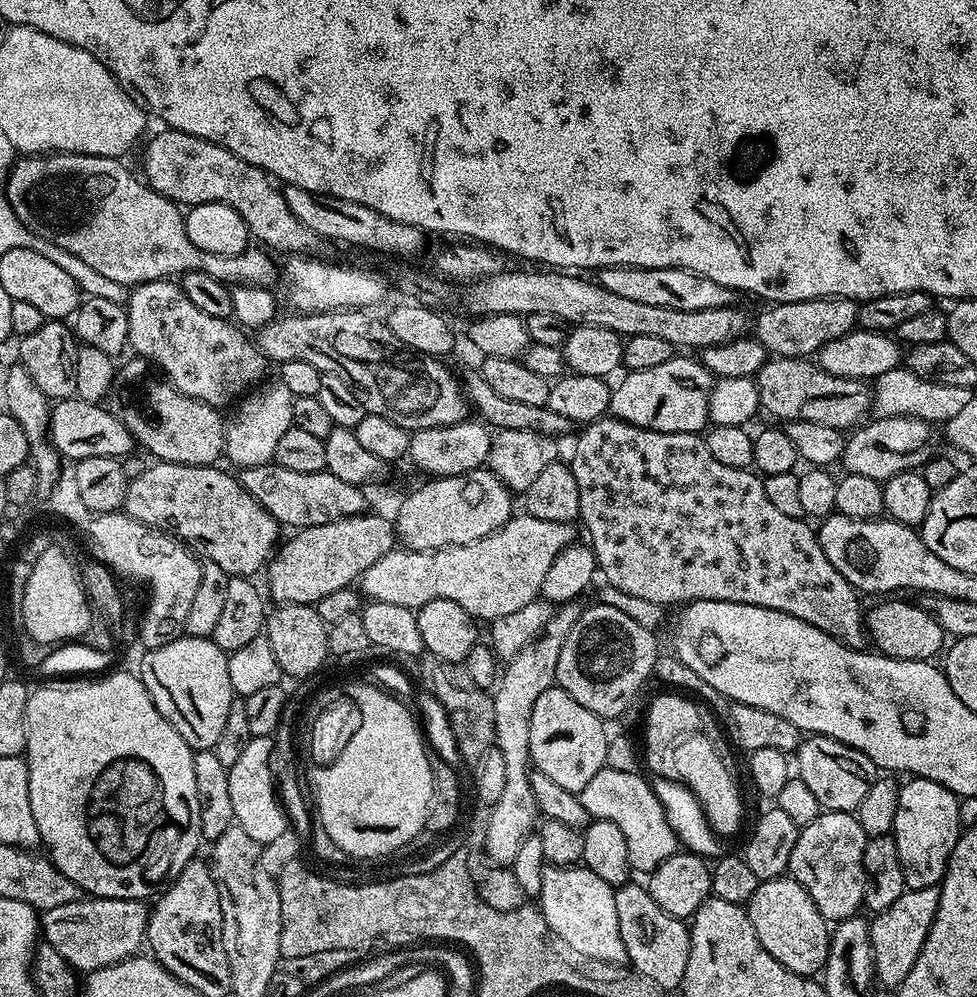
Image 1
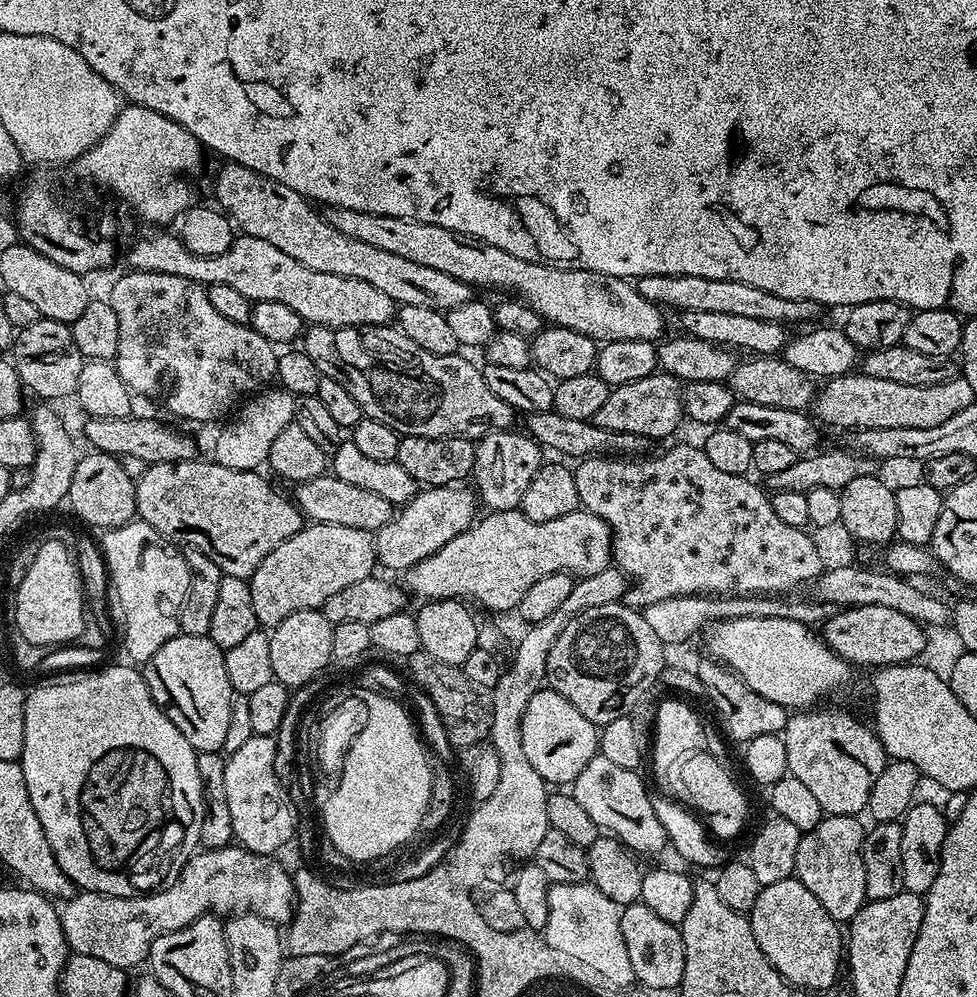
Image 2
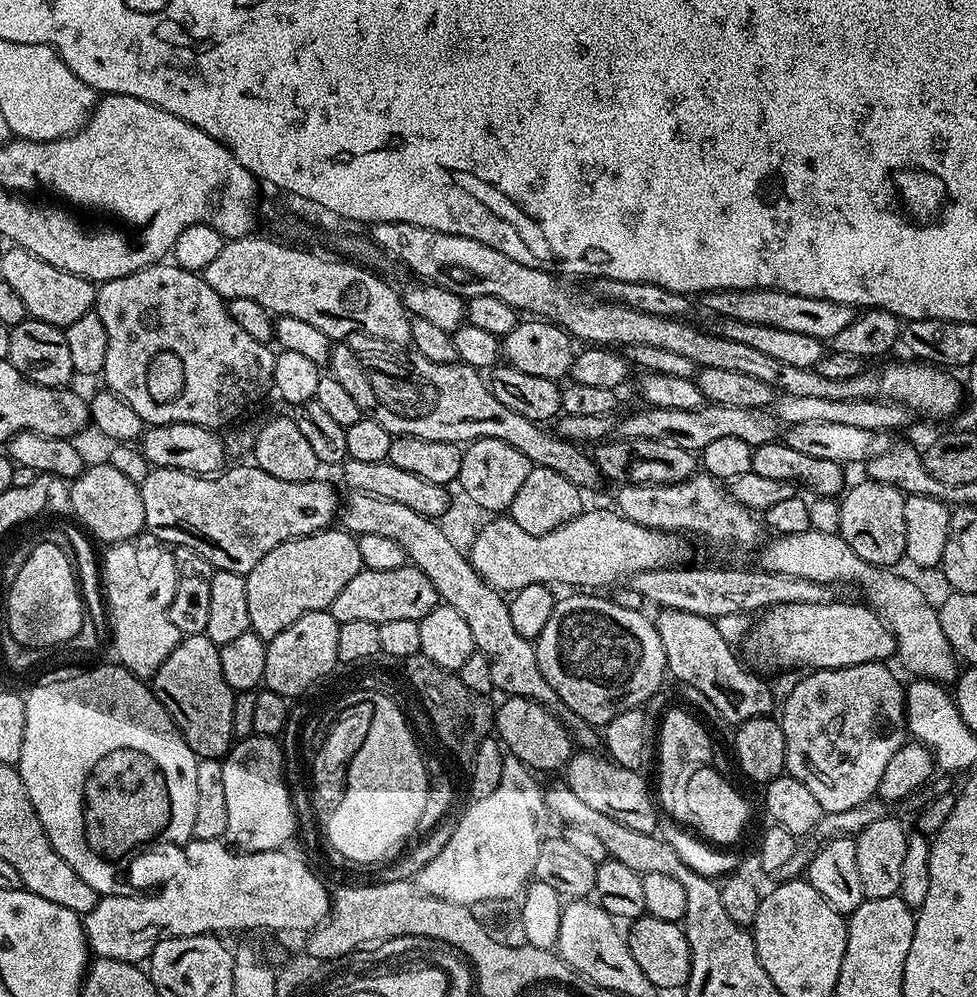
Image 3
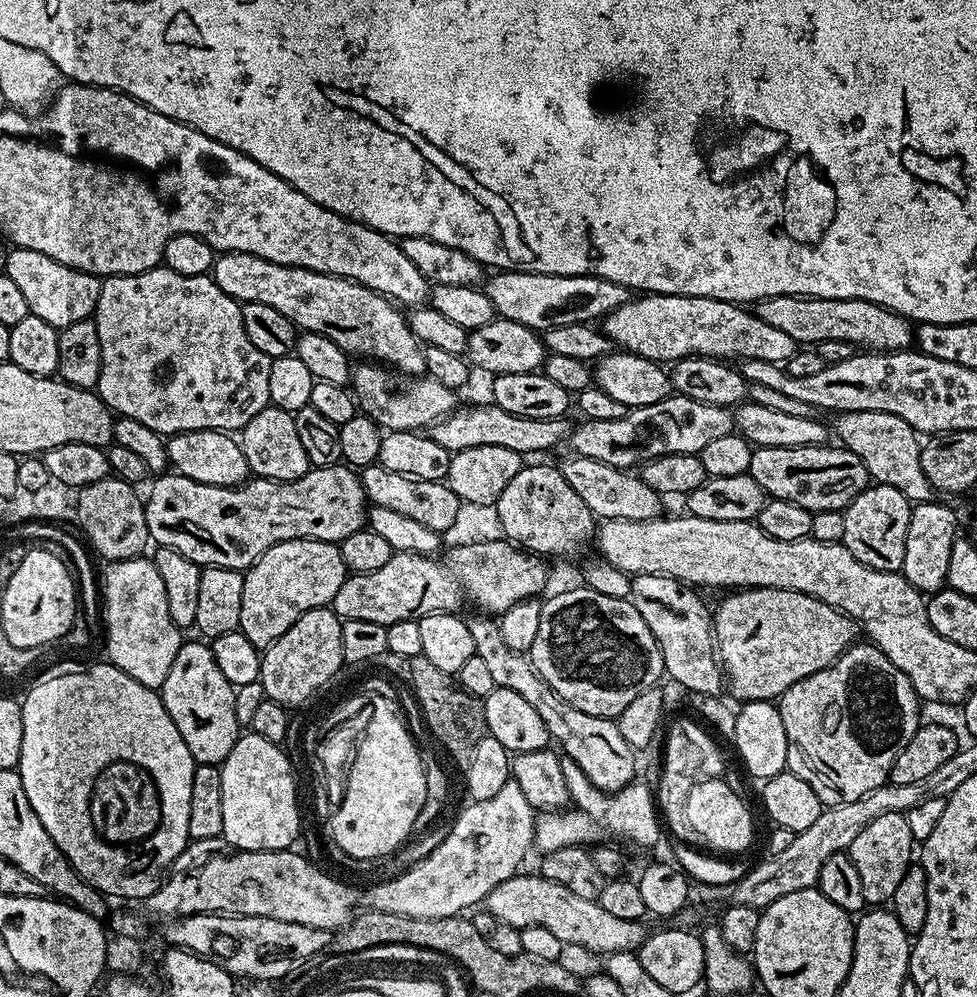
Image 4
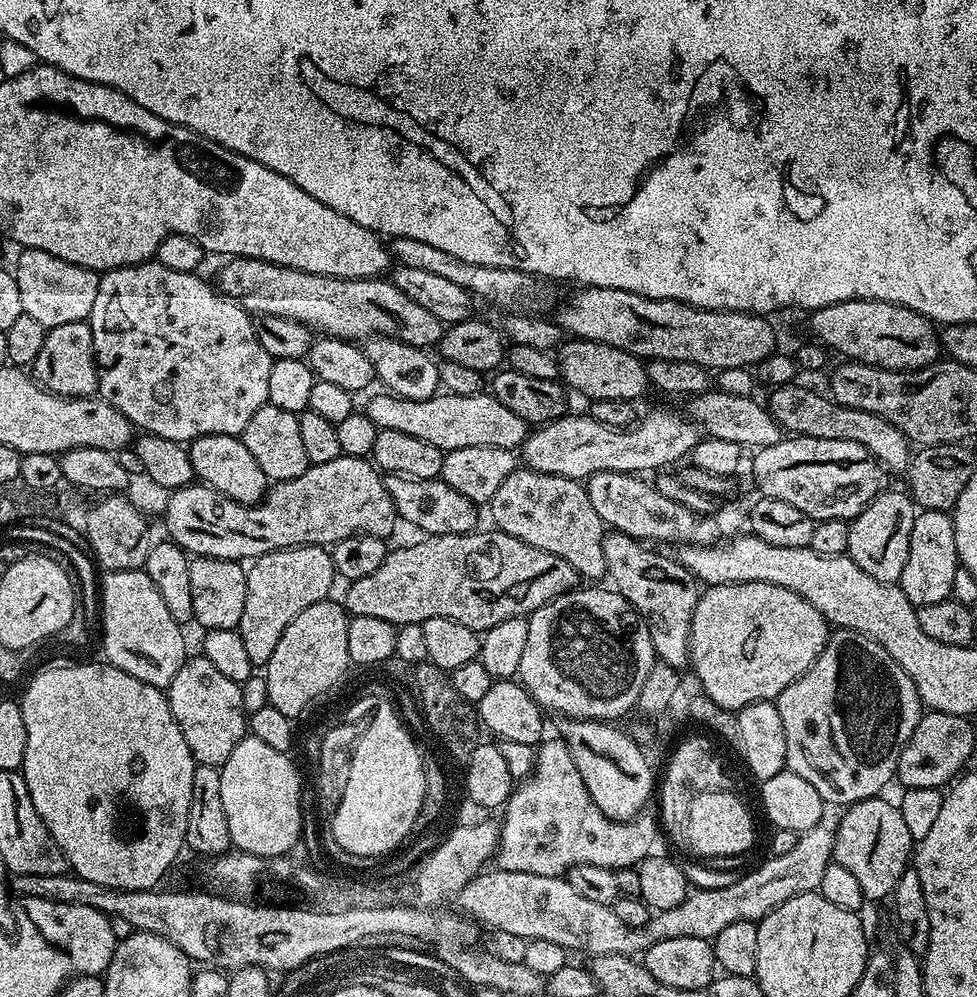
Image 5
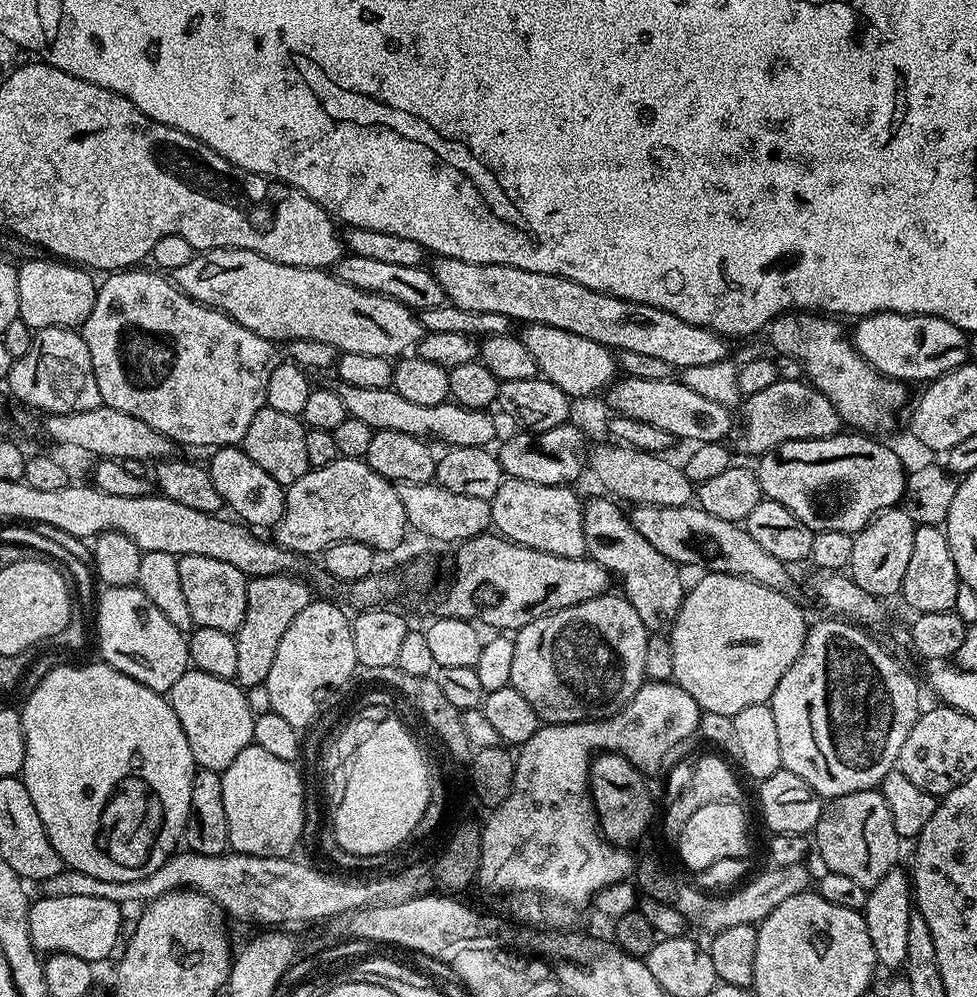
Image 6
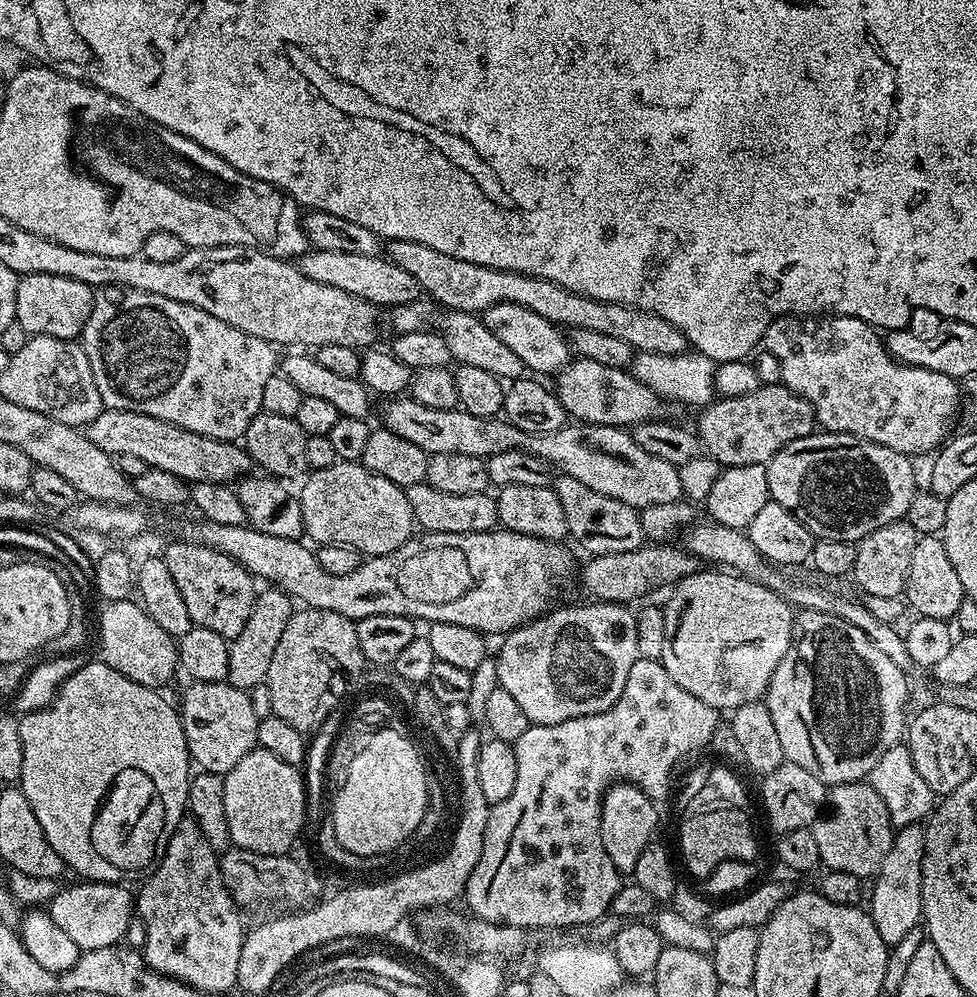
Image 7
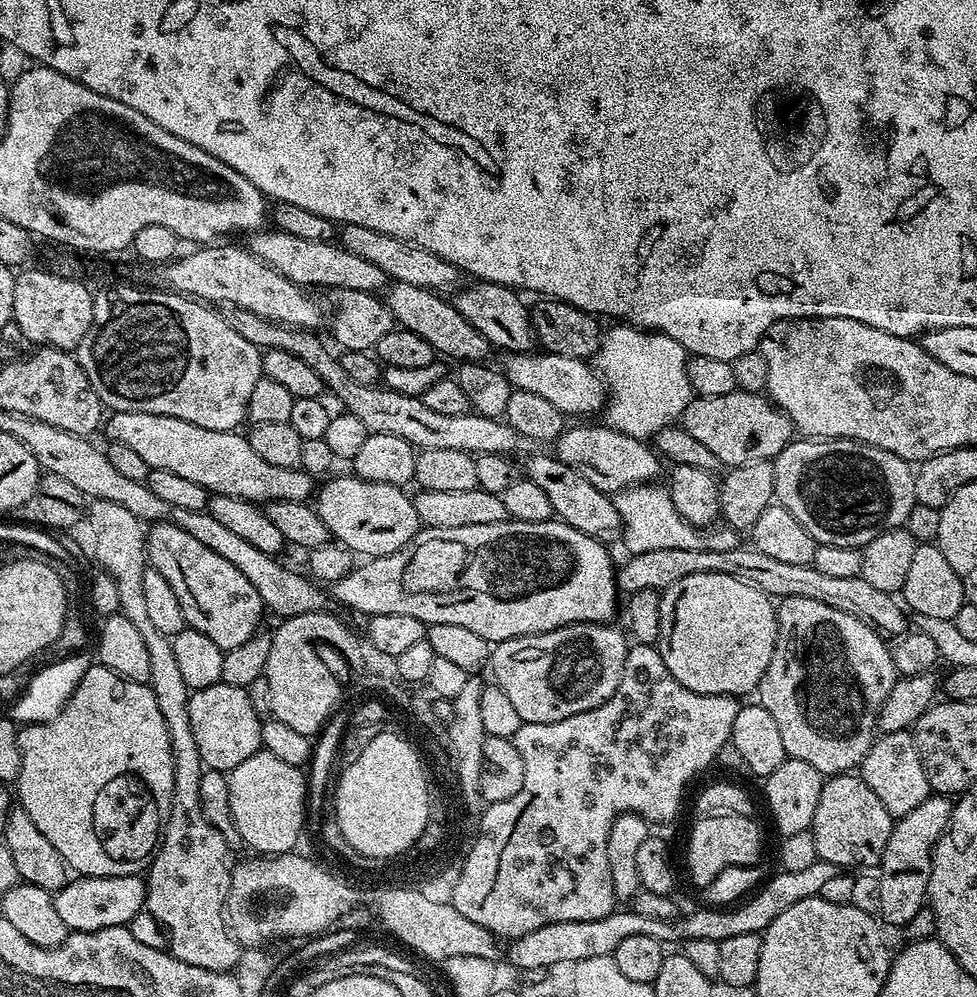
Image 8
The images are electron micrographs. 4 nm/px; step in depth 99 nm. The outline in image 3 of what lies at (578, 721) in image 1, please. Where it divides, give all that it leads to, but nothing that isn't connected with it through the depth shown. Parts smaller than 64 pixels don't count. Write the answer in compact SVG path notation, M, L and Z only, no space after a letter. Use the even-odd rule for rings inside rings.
M509 696L501 701L494 712L494 732L501 745L537 773L563 769L574 754L574 740L564 721L526 696Z

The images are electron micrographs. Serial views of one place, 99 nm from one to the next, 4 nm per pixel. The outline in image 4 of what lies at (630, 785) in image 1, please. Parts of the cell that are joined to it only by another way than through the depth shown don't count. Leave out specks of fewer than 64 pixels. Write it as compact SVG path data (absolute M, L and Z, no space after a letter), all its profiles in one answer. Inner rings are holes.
M561 755L560 761L562 774L566 778L569 801L574 808L576 804L580 812L557 810L537 815L534 841L537 853L562 850L566 846L592 846L605 838L612 838L608 836L617 836L620 840L629 840L630 843L641 844L644 848L659 842L661 817L658 815L658 800L653 789L651 792L648 788L629 786L620 792L603 792L590 782L590 778L586 778L586 774L582 774L580 767L570 757Z

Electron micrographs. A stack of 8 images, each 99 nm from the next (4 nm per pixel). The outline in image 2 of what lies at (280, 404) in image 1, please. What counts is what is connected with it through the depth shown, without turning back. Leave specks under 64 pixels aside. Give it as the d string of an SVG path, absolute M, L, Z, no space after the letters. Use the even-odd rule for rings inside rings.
M278 386L263 389L249 397L235 414L224 422L226 424L214 442L213 461L227 469L259 469L267 461L271 443L288 424L293 423L295 405L295 396Z

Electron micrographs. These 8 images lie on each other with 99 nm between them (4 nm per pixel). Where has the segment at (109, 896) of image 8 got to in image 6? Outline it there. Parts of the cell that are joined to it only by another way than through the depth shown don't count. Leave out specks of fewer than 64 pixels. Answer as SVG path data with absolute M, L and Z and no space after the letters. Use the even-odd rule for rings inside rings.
M41 895L39 899L33 899L28 905L30 938L37 953L65 952L78 954L78 958L89 962L97 962L96 960L106 959L112 951L113 953L117 951L121 943L121 905L110 902L107 898L86 898L85 896L58 898Z

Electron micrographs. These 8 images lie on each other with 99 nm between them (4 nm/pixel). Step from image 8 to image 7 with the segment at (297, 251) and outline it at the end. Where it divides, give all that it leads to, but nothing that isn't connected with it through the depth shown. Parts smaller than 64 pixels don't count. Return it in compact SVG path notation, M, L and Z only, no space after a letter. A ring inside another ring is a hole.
M309 247L307 252L298 257L298 267L302 274L306 274L306 278L322 282L322 286L346 290L346 294L354 294L354 298L362 298L380 310L391 310L394 306L402 306L402 302L414 302L422 296L417 279L384 254L346 254Z

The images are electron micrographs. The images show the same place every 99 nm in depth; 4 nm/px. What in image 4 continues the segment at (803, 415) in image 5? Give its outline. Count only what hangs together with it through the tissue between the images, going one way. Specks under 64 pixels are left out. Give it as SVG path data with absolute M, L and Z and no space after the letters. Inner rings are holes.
M842 412L831 421L830 428L843 447L848 448L866 466L869 477L875 483L894 486L913 505L926 504L933 499L934 489L930 478L926 478L926 470L922 470L921 437L910 426L910 422L902 422L898 414L882 414L881 412Z

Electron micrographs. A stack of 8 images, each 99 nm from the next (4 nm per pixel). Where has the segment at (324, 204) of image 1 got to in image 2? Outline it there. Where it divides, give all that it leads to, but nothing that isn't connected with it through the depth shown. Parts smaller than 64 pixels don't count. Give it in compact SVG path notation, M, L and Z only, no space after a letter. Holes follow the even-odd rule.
M331 206L325 207L322 215L326 222L330 222L330 226L334 226L334 230L347 234L357 242L366 242L378 250L386 250L390 254L398 254L402 258L407 258L410 262L430 266L433 270L442 270L442 274L450 274L450 278L458 278L458 282L466 282L476 290L501 288L504 294L515 294L525 304L529 304L540 315L541 321L558 328L569 328L578 334L586 334L586 338L591 340L605 344L622 342L622 338L638 338L656 342L665 335L665 309L659 304L642 298L642 294L638 294L635 283L623 276L611 276L594 270L567 266L549 266L547 263L536 260L514 258L514 254L506 254L506 250L498 250L498 246L490 246L490 242L482 242L478 238L461 232L451 232L442 226L434 226L430 222L390 218L386 214L366 214L362 210L346 210Z

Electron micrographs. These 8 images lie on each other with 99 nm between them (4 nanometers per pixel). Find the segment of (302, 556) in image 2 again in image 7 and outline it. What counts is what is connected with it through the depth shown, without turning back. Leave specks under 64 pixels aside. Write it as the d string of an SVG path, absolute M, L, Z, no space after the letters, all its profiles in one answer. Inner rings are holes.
M268 586L257 591L256 601L250 610L250 618L246 618L246 626L242 626L242 634L238 634L238 638L231 640L228 646L230 670L227 683L233 684L236 688L250 690L267 681L270 662L274 659L274 649L278 647L278 641L282 639L286 622L290 622L293 611L293 597L283 588Z

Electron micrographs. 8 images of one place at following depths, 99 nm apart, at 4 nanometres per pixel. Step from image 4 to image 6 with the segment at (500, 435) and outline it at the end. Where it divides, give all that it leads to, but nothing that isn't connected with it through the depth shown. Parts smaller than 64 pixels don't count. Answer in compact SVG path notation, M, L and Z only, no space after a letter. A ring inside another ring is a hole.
M337 383L335 385L338 398L342 398L342 406L346 406L348 415L358 418L358 422L366 422L373 432L378 430L402 430L402 434L414 434L421 438L441 436L445 445L461 448L474 446L483 448L497 439L496 424L488 417L489 413L482 408L464 408L461 404L439 404L438 406L417 406L415 402L406 402L402 394L390 388L374 390L363 386Z

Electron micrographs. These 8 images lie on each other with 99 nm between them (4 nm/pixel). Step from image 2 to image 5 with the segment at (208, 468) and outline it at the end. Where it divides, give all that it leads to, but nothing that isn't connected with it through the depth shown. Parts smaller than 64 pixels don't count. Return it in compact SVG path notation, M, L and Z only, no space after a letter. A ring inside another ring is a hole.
M341 454L338 458L334 458L334 462L313 464L305 472L298 474L298 478L290 478L289 480L281 480L273 483L268 491L265 492L264 499L259 504L239 504L230 498L226 498L221 492L216 492L212 488L209 488L207 484L201 484L199 482L187 484L185 488L173 488L167 493L167 496L168 501L164 504L164 528L168 531L165 532L167 539L171 540L173 544L179 544L185 552L191 554L193 557L217 556L223 560L251 562L257 556L277 552L283 548L297 548L298 546L306 546L307 544L331 546L347 536L383 536L388 538L391 537L390 534L395 530L396 524L398 525L396 507L384 485L384 476L381 475L371 459L362 456L346 456Z

